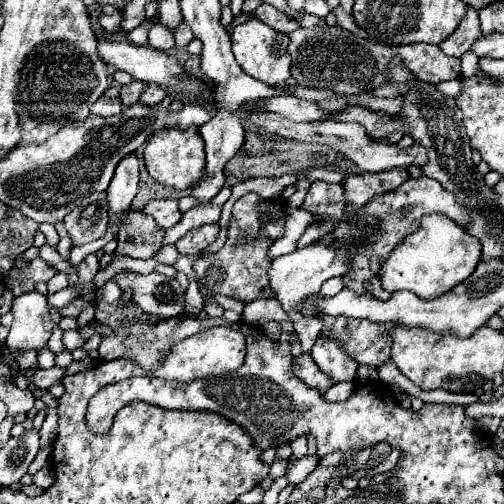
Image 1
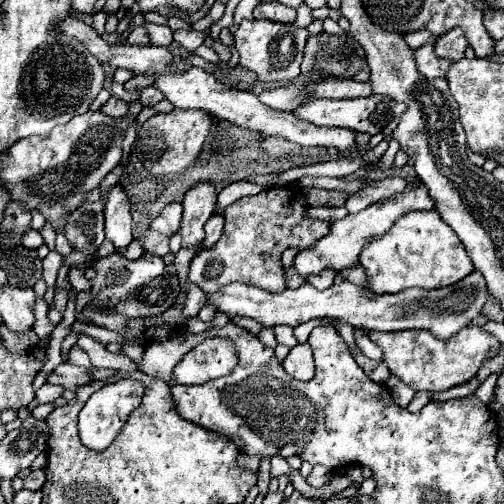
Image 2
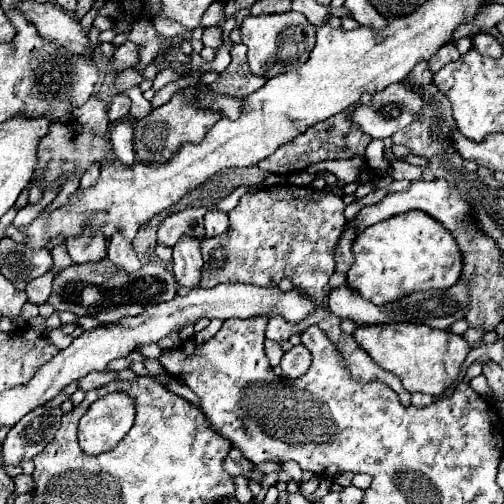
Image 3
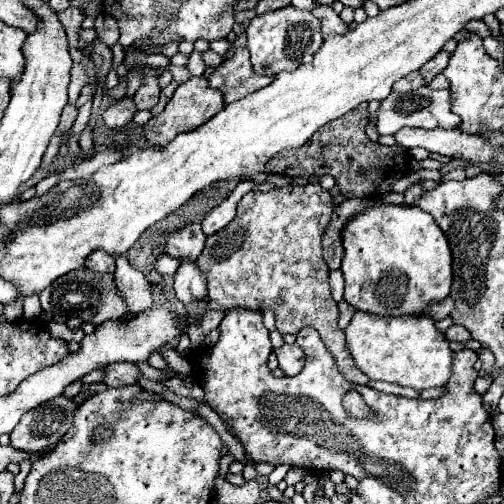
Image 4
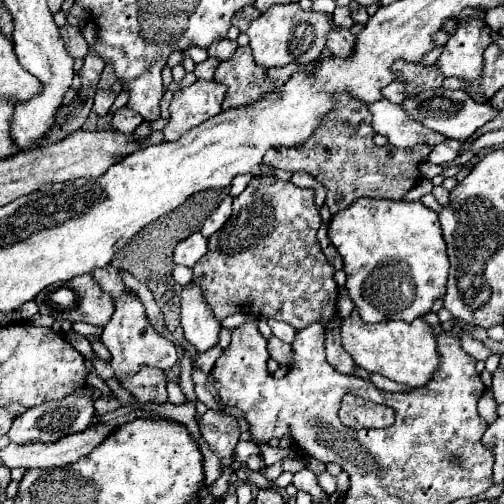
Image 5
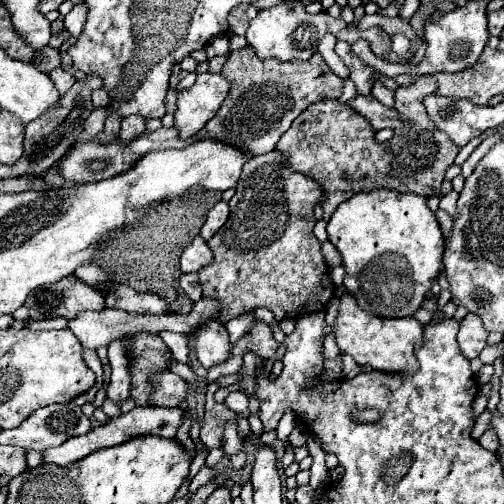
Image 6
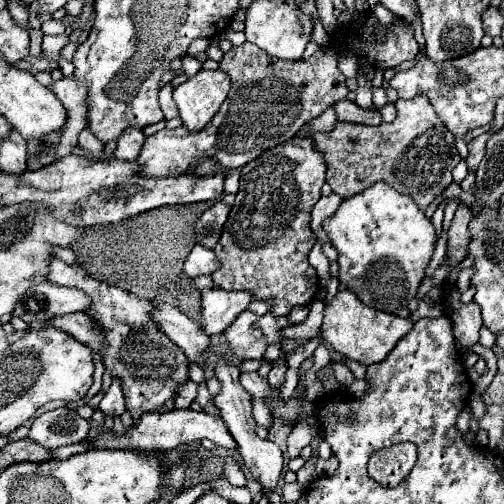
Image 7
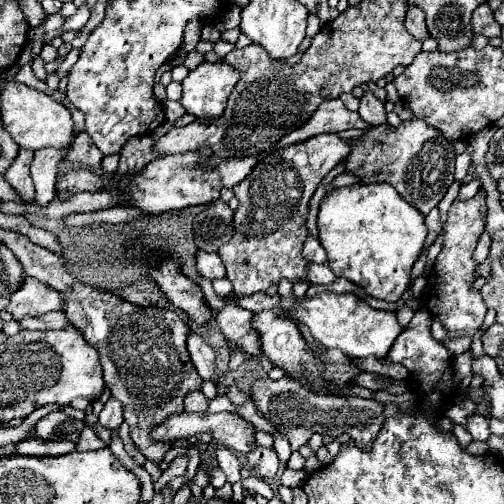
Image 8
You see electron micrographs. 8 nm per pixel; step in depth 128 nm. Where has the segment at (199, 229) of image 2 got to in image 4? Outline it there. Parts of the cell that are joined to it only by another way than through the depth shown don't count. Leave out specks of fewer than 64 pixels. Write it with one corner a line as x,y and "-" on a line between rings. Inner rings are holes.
194,260
180,262
174,274
174,290
178,300
182,300
188,310
194,310
192,308
194,300
206,298
206,276
200,274
200,268

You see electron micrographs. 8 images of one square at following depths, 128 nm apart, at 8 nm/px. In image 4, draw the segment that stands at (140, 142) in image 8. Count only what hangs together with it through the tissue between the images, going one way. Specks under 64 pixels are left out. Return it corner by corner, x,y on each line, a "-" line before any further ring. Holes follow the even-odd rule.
120,98
116,100
104,114
104,124
112,130
118,130
118,128
124,128
126,124
130,124
132,116
136,112
136,104
132,98

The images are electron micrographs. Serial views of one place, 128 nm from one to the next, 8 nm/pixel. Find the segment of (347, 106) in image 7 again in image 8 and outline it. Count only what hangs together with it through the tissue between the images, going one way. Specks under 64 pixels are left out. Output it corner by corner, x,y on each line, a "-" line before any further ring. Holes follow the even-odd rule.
340,98
328,100
328,102
320,104
320,112
316,112
316,116
312,116
312,120
308,120
308,124
304,124
304,128
296,128
296,132
292,132
292,136
286,136
284,140
280,140
280,146
296,144
298,140
308,140
310,136
316,136
316,134
340,132
340,130
348,130
348,128
368,130
370,126
364,120
360,120
358,112
350,112

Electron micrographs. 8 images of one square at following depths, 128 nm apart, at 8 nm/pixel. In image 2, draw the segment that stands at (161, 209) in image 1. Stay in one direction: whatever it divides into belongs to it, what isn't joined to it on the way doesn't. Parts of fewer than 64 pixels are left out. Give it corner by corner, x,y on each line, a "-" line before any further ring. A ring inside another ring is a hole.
172,202
150,222
150,228
158,230
166,236
172,236
180,228
180,224
182,224
182,204

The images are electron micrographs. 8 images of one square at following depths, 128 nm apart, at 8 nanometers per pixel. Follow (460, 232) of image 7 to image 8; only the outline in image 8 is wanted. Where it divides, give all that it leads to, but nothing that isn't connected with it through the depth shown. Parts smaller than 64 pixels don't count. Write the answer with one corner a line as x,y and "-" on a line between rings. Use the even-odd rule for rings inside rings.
482,192
466,202
454,202
450,206
448,222
444,226
444,232
446,232
444,246
434,262
434,268
428,276
428,284
422,294
428,310
444,324
444,328
450,332
452,338
474,336
486,316
486,306
484,306
482,296
472,290
472,282
476,278
474,268
478,266
472,260
472,254
474,254
480,234
484,232
484,220
482,220
484,212
486,212
486,202
484,202

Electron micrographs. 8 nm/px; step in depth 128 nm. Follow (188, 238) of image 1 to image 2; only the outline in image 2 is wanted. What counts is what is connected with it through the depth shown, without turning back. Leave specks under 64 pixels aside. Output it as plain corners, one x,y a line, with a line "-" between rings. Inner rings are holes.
220,214
210,216
210,220
208,220
208,222
206,222
206,226
204,226
206,238
204,238
204,242
202,242
202,248
210,248
210,246
214,246
214,244
216,244
216,240
220,238
220,234
222,234
223,228
224,218
222,218
-
181,248
175,255
173,264
177,269
178,277
182,281
188,278
189,266
194,256
196,256
196,252
192,252
190,248

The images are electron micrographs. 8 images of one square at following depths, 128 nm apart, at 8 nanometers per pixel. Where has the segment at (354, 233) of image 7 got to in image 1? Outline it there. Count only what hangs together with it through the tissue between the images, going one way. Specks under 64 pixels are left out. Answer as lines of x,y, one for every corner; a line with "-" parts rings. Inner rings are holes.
428,214
420,220
420,228
404,238
382,264
380,280
384,290
398,292
410,290
424,300
434,300
450,292
456,284
464,282
482,260
482,244
476,236
468,234
462,226
444,214

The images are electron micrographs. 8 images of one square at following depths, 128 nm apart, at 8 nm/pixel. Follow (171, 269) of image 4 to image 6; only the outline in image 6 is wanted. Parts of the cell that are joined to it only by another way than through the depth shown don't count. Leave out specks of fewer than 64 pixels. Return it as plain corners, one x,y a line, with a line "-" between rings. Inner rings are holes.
180,274
180,288
192,302
198,302
202,298
202,288
196,274

